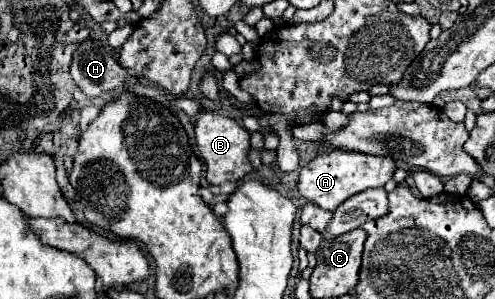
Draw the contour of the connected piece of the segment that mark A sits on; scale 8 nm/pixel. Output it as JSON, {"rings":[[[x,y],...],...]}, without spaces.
{"rings":[[[332,150],[326,154],[318,154],[314,160],[310,160],[302,170],[300,170],[300,180],[298,180],[298,192],[304,196],[308,202],[334,212],[344,200],[350,196],[368,190],[368,188],[378,188],[384,186],[396,170],[396,164],[392,158],[380,158],[380,156],[370,156],[370,154],[360,154],[360,152],[342,152],[342,150]]]}

